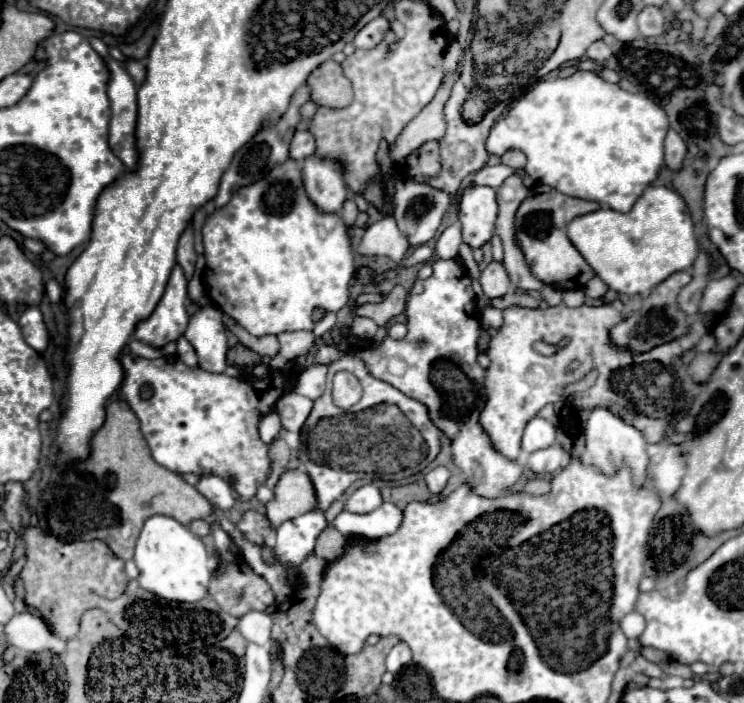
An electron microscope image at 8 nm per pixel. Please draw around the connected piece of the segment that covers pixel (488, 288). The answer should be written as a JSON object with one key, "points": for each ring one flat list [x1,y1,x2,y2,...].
{"points":[[492,261,486,265,486,269,480,275,480,283,482,283,482,291,486,297,502,297,504,293,508,293,512,289,512,283,508,279,508,271,502,263]]}

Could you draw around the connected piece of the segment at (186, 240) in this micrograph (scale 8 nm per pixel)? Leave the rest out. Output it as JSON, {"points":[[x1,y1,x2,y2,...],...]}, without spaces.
{"points":[[192,223,184,229,184,233,178,239,178,249,176,249,176,259,182,265,186,277,190,279,194,273,194,265,196,265,196,251,194,251,194,229]]}

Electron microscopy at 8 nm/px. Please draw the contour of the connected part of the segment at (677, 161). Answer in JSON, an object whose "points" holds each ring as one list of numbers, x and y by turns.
{"points":[[668,129,666,141,664,141,664,159,666,159,666,165,670,169,680,169,684,155,686,155,686,143,682,141,682,137,676,131]]}

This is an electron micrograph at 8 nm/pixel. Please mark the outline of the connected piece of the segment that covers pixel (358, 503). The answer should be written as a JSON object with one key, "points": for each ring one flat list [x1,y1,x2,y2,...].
{"points":[[368,483,368,485,362,485,360,489,356,489,346,499,346,511,350,511,350,513,370,513,380,503,382,503,380,489,376,485,372,485,372,483]]}

